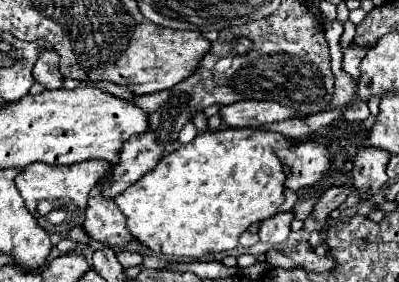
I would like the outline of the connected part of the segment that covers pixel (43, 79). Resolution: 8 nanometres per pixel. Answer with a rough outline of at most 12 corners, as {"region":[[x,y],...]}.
{"region":[[41,50],[33,76],[49,90],[61,88],[55,50]]}

